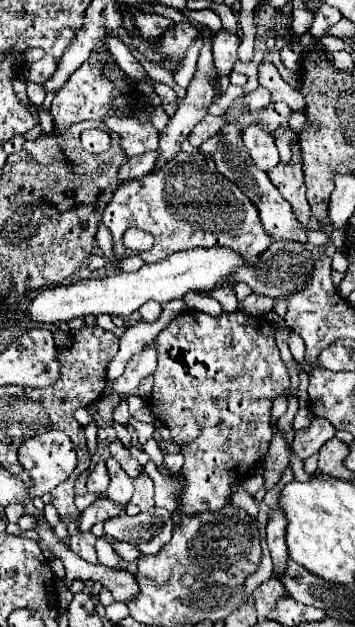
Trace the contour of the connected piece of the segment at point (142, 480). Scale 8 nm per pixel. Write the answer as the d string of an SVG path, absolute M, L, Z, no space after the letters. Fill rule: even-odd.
M143 472L141 476L133 479L134 494L130 503L136 505L141 511L148 511L155 506L154 503L154 484L153 480Z

